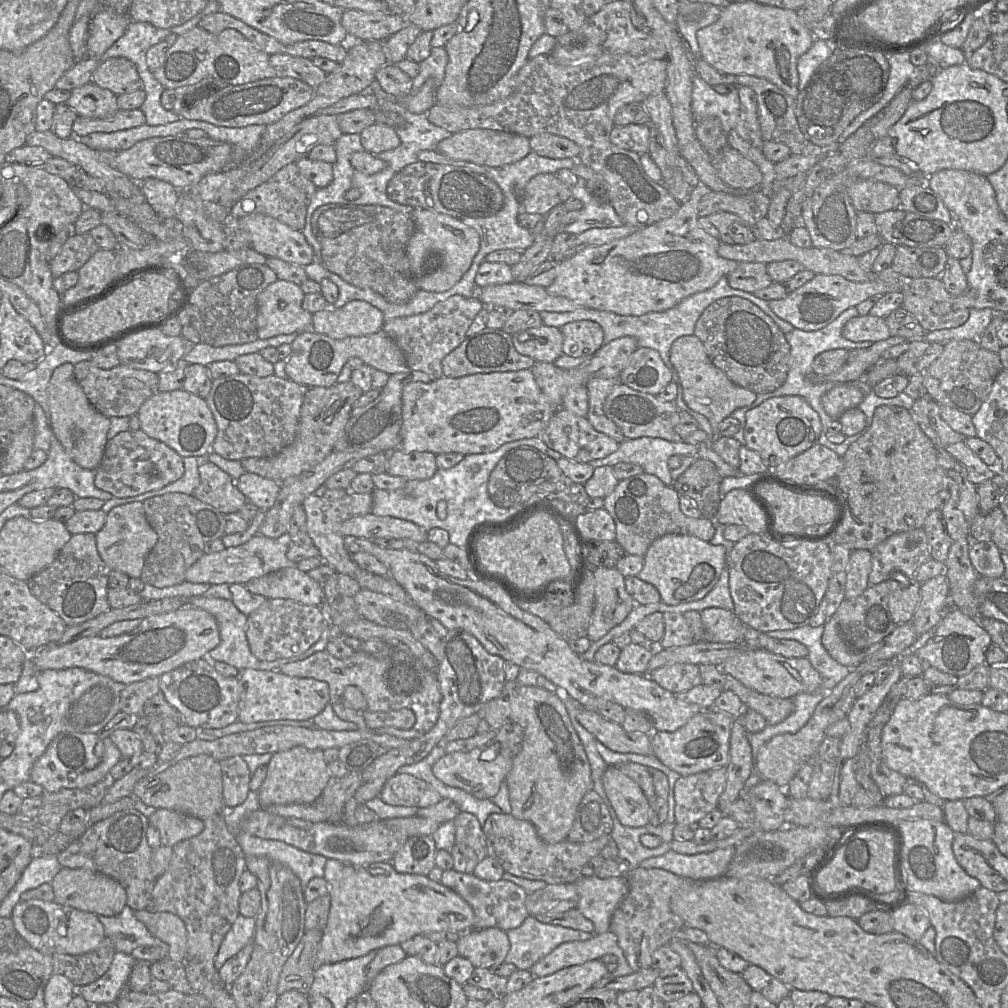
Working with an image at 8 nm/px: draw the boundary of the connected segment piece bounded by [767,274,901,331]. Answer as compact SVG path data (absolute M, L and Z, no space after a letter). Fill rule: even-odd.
M816 274L784 299L767 301L771 310L794 328L804 331L819 330L834 321L841 313L872 296L901 291L901 284L888 284L876 277L866 282L853 282L840 275Z

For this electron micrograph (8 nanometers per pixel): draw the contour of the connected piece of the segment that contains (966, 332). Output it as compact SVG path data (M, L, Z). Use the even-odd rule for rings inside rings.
M990 308L969 309L969 318L958 327L926 332L924 338L929 343L945 344L951 340L972 340L980 344L980 337L997 313Z

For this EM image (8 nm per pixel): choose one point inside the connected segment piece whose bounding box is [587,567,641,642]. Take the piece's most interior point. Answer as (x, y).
(612, 604)

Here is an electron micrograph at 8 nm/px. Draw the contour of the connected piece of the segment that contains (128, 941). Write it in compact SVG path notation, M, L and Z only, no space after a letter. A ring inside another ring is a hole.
M126 905L116 916L98 915L106 936L113 941L116 952L132 955L133 950L138 947L158 947L164 952L164 958L167 958L167 945L153 936L147 927L135 917L134 912Z

